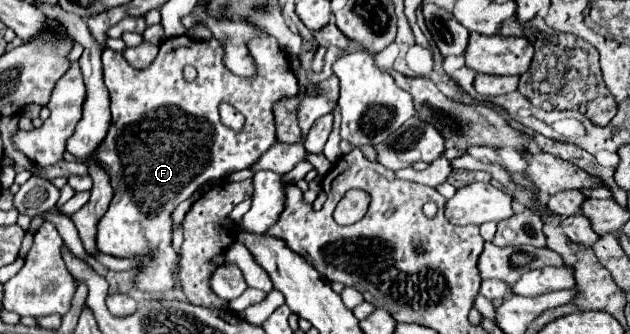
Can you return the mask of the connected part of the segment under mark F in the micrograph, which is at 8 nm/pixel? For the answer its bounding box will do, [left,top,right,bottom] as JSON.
[97,36,299,292]

